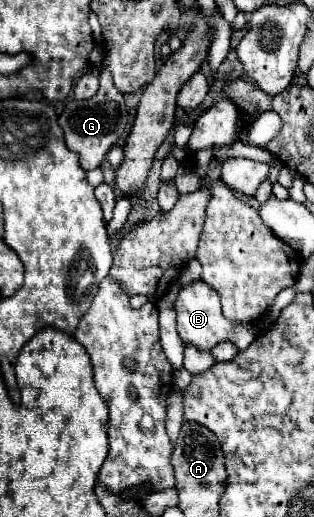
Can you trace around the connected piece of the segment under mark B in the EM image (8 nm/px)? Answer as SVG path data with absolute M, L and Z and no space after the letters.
M204 281L186 285L178 293L176 311L178 311L178 335L182 337L184 343L192 343L200 351L210 351L212 347L216 347L218 343L224 343L224 341L230 341L240 351L244 351L254 341L254 337L256 337L256 327L252 327L252 325L238 325L234 321L228 321L222 315L220 297L214 295L214 291Z

